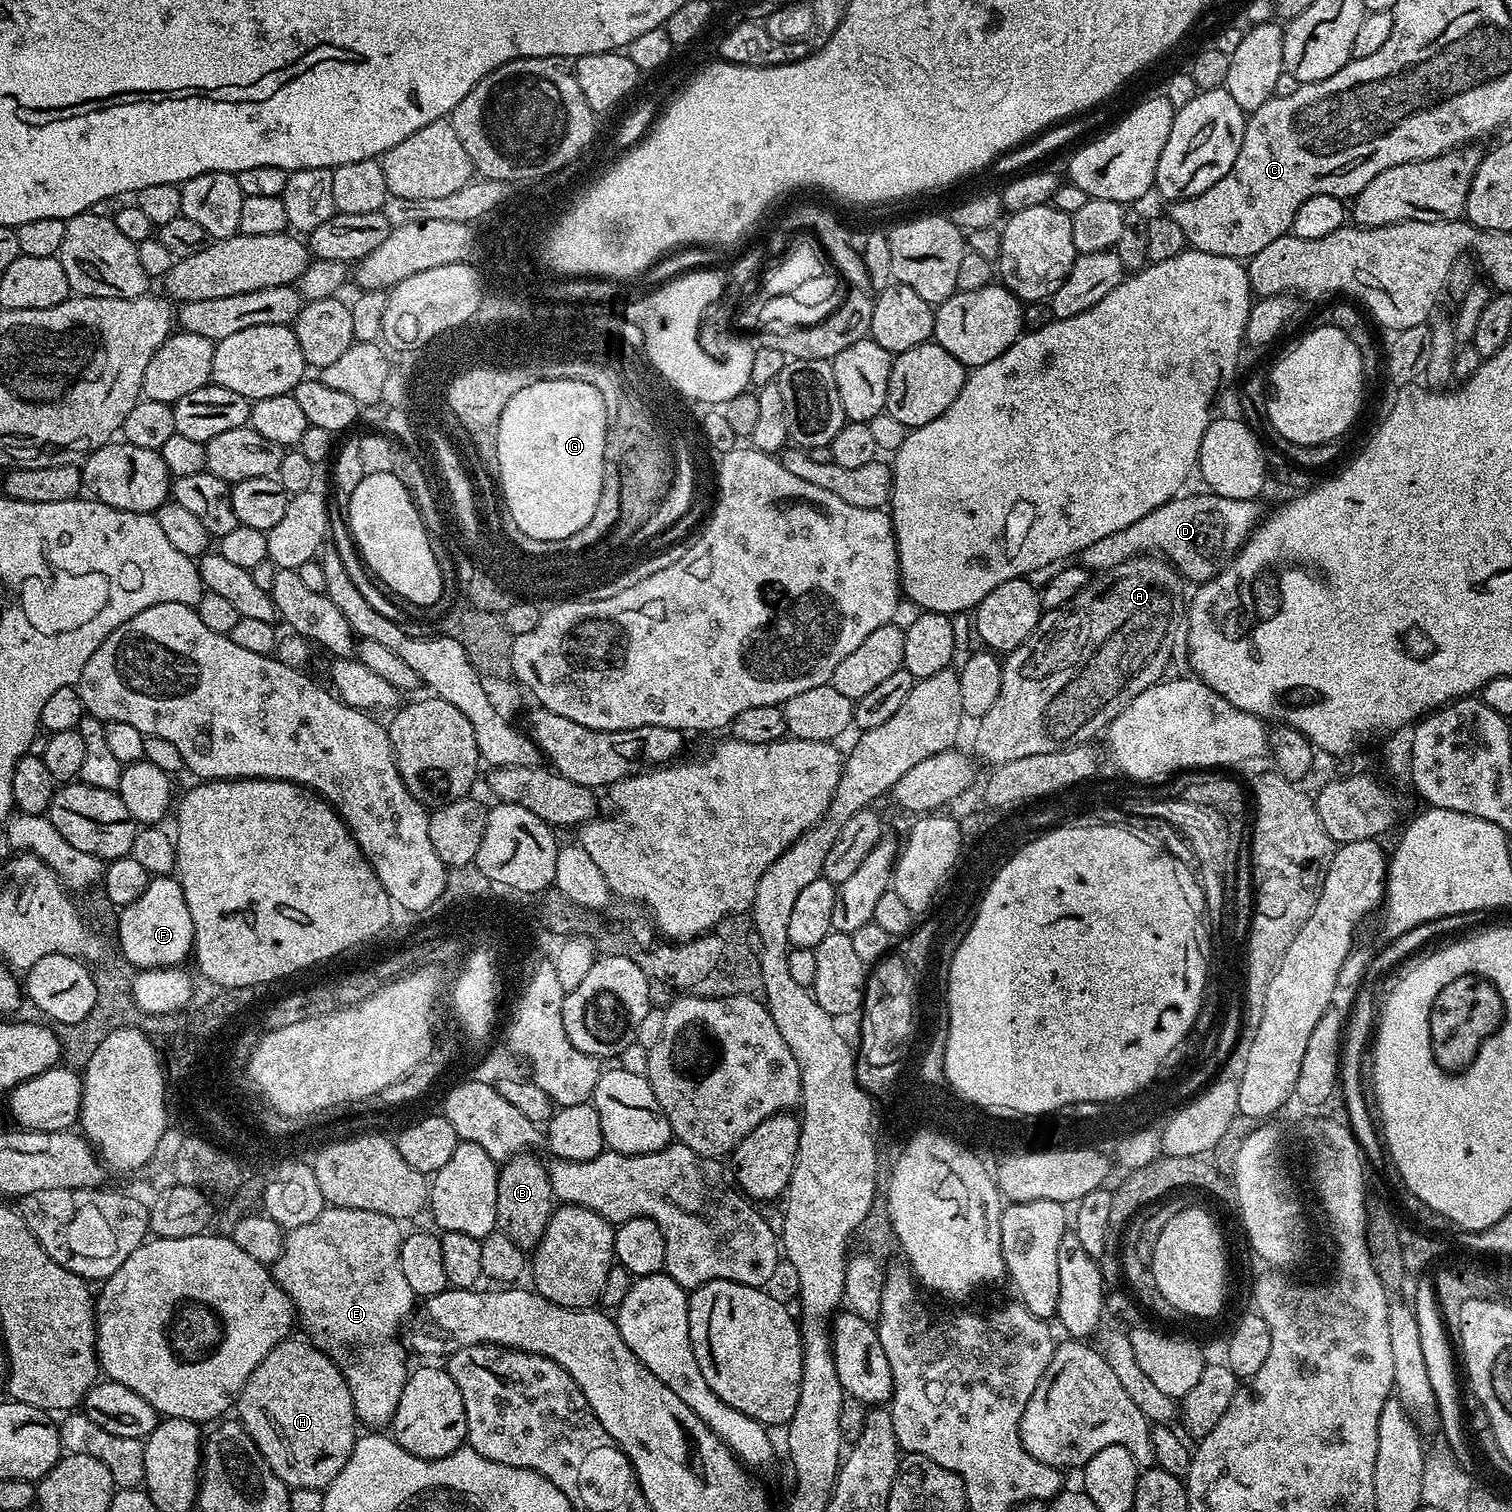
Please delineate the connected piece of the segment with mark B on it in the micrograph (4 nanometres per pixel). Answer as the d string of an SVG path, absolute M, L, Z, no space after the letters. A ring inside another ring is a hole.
M531 1151L518 1152L508 1157L498 1168L498 1206L496 1226L523 1250L534 1250L554 1211L552 1179L548 1176L548 1164L532 1156Z

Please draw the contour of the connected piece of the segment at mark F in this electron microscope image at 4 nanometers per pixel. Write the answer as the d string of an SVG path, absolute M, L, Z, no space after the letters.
M175 875L152 876L148 881L145 892L130 906L119 909L120 926L116 936L120 939L120 952L129 960L127 963L133 969L163 968L172 970L175 964L193 955L196 943L194 942L194 918L190 918L190 906L186 906L186 894L182 894L182 886Z

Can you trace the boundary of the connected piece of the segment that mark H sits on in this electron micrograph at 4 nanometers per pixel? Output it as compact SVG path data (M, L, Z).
M296 1339L283 1340L258 1362L240 1391L238 1419L270 1470L289 1489L323 1490L346 1466L356 1444L358 1421L350 1386L339 1364L307 1339Z

